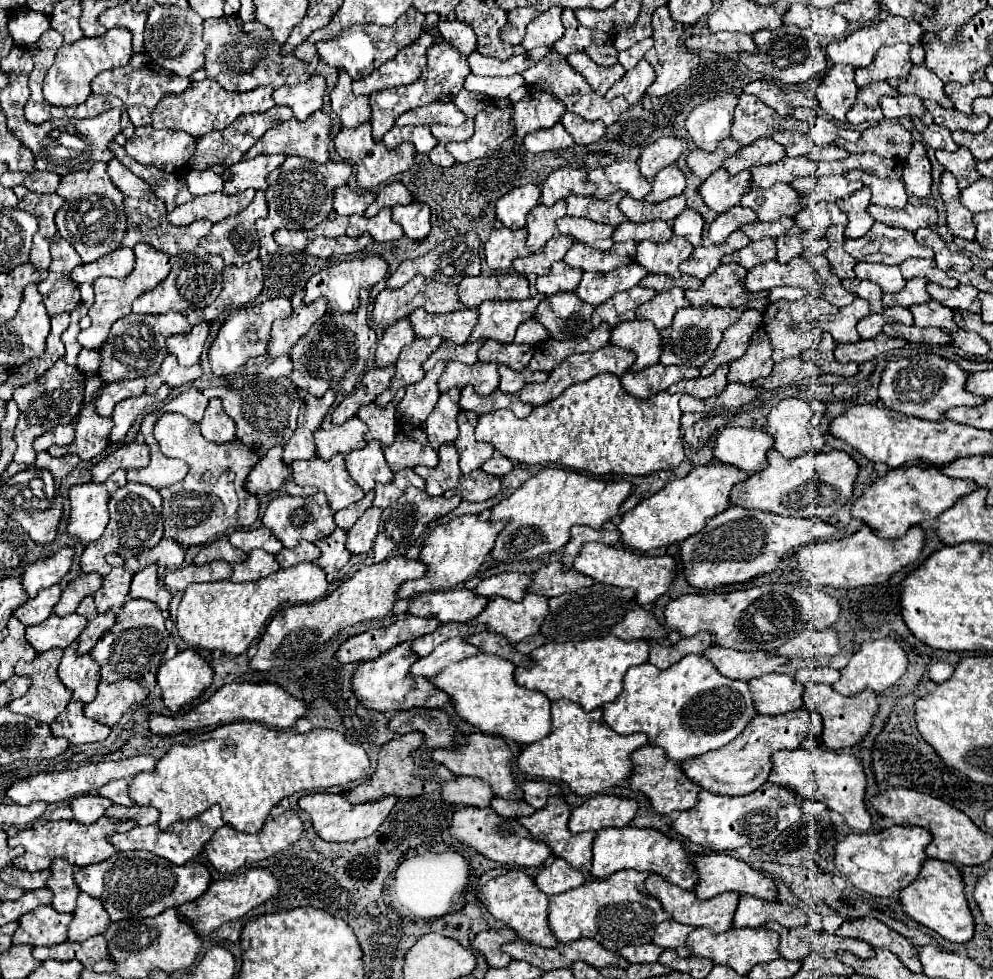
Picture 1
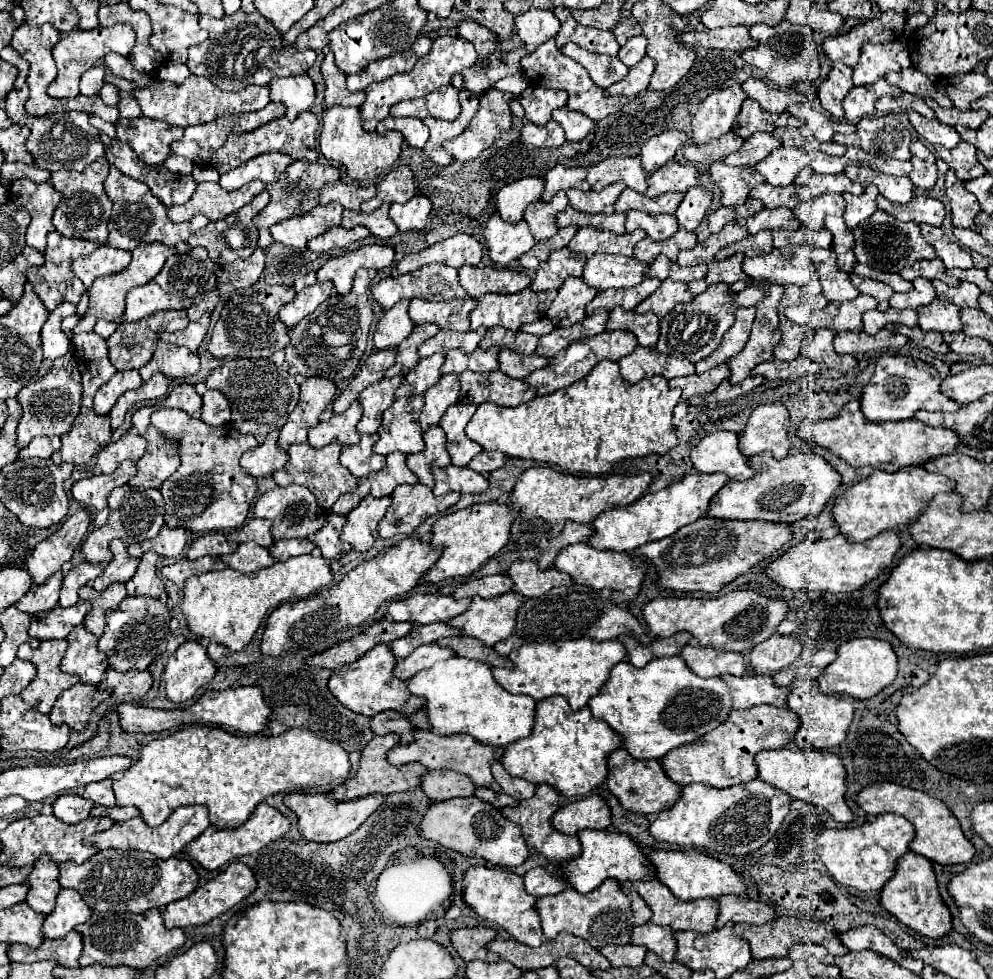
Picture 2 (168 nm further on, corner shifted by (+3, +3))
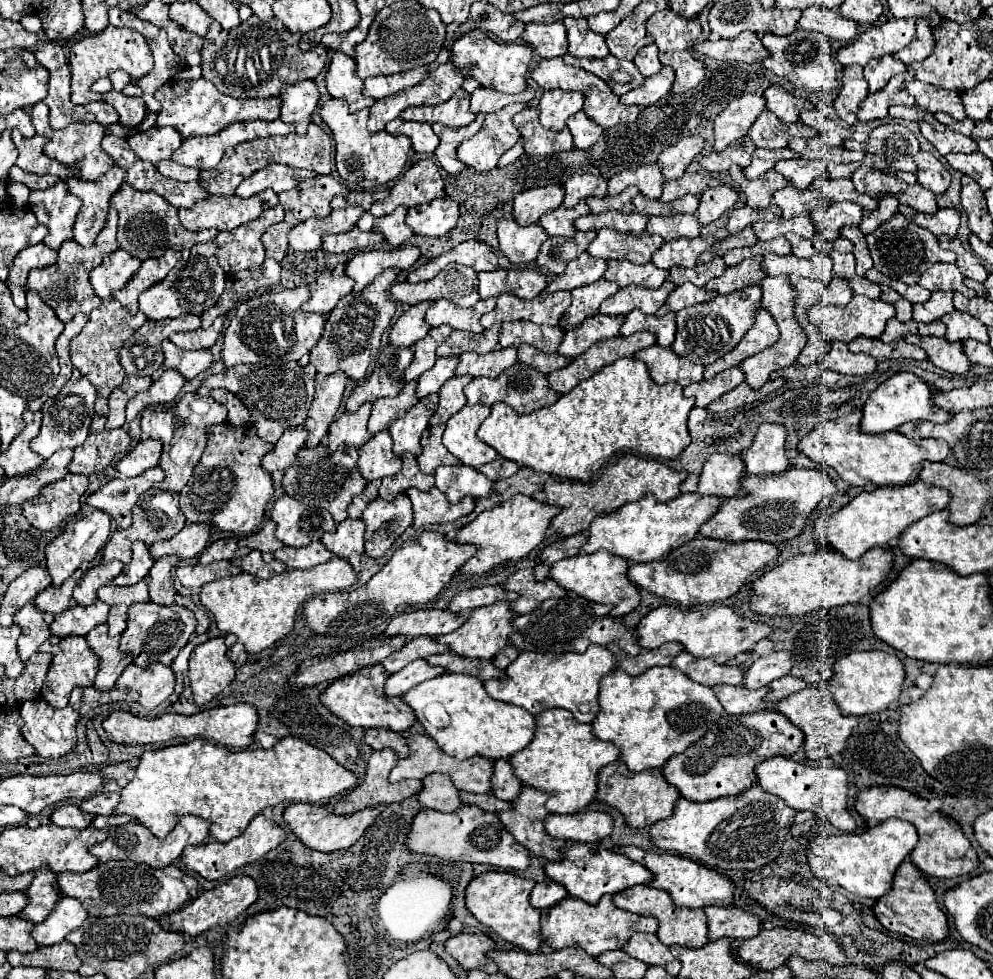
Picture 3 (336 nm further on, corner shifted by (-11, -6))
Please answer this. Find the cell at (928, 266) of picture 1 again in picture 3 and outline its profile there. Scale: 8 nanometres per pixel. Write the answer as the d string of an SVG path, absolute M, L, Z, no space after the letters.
M934 263L926 273L922 273L918 285L928 291L958 291L964 297L974 297L976 293L962 283L964 275L954 263Z

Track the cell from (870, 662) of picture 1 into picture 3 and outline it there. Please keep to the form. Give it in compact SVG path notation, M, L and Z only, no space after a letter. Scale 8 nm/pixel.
M854 651L834 663L834 677L826 683L834 703L846 717L862 717L886 709L898 699L904 683L904 665L896 655L884 651Z

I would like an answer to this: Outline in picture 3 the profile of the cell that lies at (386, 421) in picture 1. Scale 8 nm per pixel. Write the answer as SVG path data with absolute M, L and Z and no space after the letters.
M410 381L400 389L400 393L396 397L374 401L372 415L368 419L368 431L378 433L380 429L386 429L390 425L390 421L402 417L410 407L414 407L418 403L414 389L416 389L416 381Z

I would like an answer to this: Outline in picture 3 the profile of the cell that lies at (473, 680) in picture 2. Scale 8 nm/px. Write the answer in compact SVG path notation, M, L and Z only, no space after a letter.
M444 673L416 685L402 695L402 701L412 707L418 723L438 743L438 747L456 759L482 755L486 759L508 759L524 749L534 737L534 715L526 709L492 699L484 691L484 681L468 675Z

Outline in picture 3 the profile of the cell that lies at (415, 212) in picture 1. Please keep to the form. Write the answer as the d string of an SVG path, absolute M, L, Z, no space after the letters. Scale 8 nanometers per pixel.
M440 197L430 203L410 207L406 223L418 235L440 237L446 235L450 229L454 229L458 215L460 215L458 203L448 197Z

